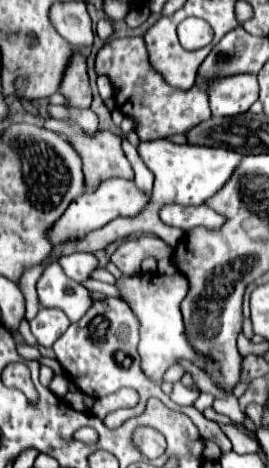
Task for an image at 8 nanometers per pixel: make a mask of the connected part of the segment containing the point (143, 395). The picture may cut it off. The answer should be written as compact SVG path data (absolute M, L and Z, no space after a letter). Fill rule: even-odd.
M103 298L103 300L95 300L93 306L87 310L87 314L79 320L73 322L67 332L53 344L53 352L55 358L61 362L63 370L67 372L69 380L89 398L105 398L109 394L115 394L121 388L133 388L139 394L139 404L133 408L133 416L141 414L145 410L145 402L155 396L159 398L163 404L167 404L173 410L185 412L195 426L199 426L201 434L207 440L213 440L221 446L223 452L231 450L231 442L225 436L225 432L219 428L219 424L207 420L197 408L191 406L175 406L169 396L163 394L163 390L157 384L151 384L141 368L139 368L139 354L137 354L137 342L139 342L139 326L135 316L131 316L131 308L127 308L127 304L121 298Z

